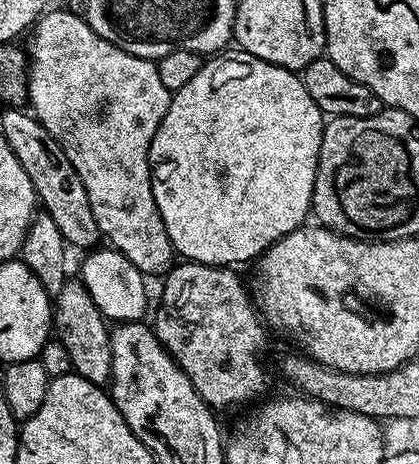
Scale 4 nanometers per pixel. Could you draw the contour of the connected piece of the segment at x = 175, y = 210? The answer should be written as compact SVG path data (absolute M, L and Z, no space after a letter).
M233 47L228 51L221 51L210 56L202 64L199 75L195 75L195 79L191 79L191 83L186 83L182 89L176 90L170 96L167 115L163 115L163 123L159 123L149 148L155 203L159 207L163 227L173 244L174 254L181 256L182 253L185 261L198 261L200 265L237 267L240 266L240 261L250 260L249 262L252 262L266 249L270 249L279 238L286 237L291 231L302 228L311 213L317 160L321 150L322 128L321 108L315 103L315 99L311 99L311 95L307 95L307 87L294 70L267 63L240 47Z

